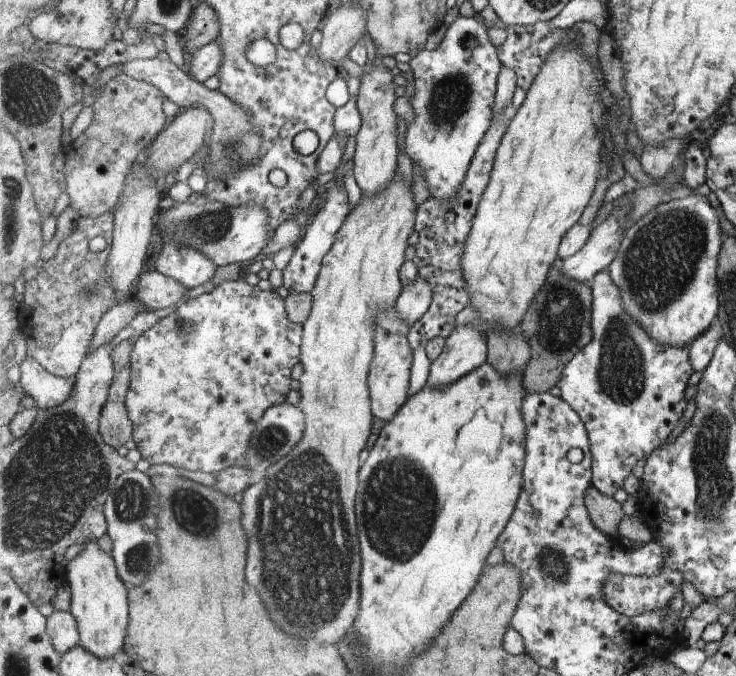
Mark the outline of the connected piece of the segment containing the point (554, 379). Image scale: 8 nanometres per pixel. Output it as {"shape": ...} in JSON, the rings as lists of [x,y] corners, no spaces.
{"shape":[[[563,259],[551,266],[549,278],[544,288],[533,300],[525,318],[522,321],[522,330],[527,342],[531,344],[532,358],[525,368],[523,384],[529,395],[548,393],[560,383],[561,375],[571,360],[593,340],[592,304],[594,294],[591,288],[582,280],[573,280],[563,275],[561,266]]]}

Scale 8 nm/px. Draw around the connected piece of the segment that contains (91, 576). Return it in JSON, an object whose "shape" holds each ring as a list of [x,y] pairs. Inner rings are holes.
{"shape":[[[89,540],[89,542],[81,545],[81,552],[68,562],[67,570],[71,592],[70,611],[77,618],[80,644],[85,646],[89,652],[93,652],[95,656],[99,656],[101,660],[115,658],[121,650],[125,651],[124,647],[130,623],[129,586],[119,576],[115,556],[112,552],[107,553],[101,550],[97,540]]]}

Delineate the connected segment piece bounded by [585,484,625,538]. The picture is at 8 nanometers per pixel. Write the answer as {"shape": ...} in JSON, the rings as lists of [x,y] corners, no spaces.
{"shape":[[[593,484],[585,494],[585,504],[593,524],[600,531],[615,538],[617,532],[620,532],[621,520],[625,518],[623,506],[615,498],[603,494]]]}

